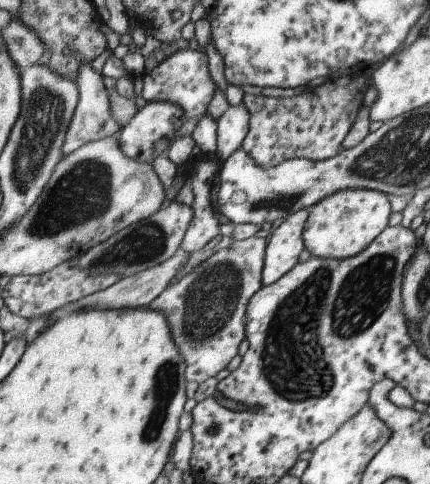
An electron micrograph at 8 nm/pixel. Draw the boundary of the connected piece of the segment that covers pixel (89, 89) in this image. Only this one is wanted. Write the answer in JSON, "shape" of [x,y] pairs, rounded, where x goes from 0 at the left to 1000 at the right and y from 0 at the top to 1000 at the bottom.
{"shape":[[[191,130],[181,138],[177,159],[174,171],[181,180],[184,202],[158,271],[153,271],[149,300],[144,300],[149,322],[163,320],[198,295],[260,283],[272,271],[286,267],[286,260],[270,246],[260,246],[260,221],[256,221],[256,209],[251,207],[253,192],[251,184],[242,180],[235,147],[219,147],[212,130]]]}

